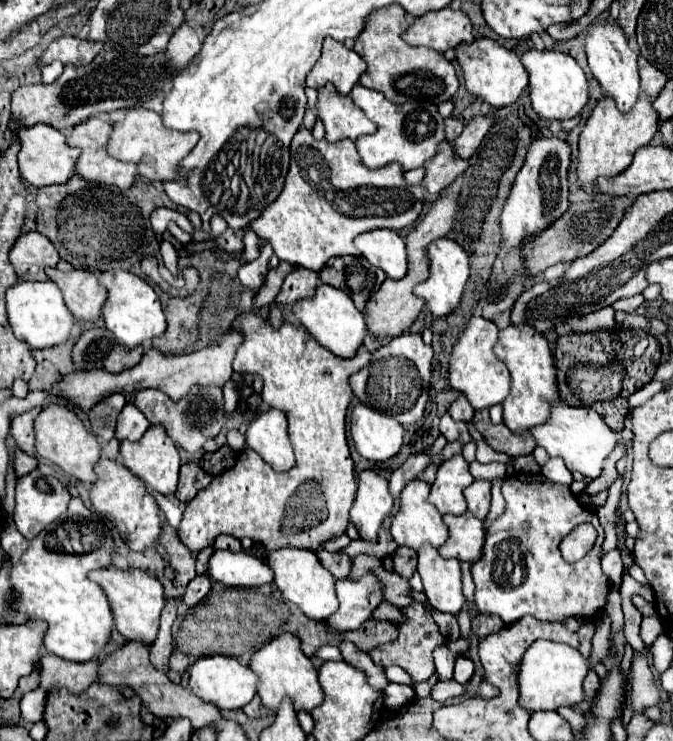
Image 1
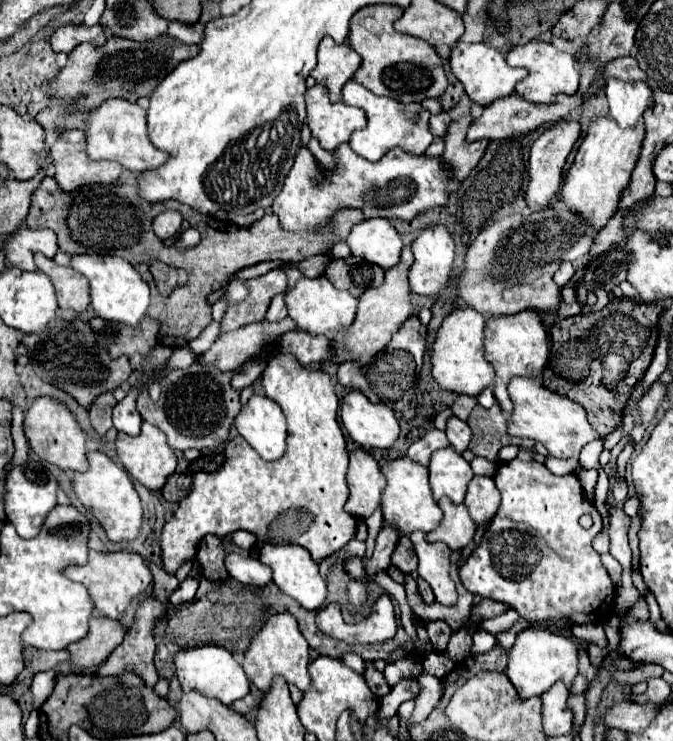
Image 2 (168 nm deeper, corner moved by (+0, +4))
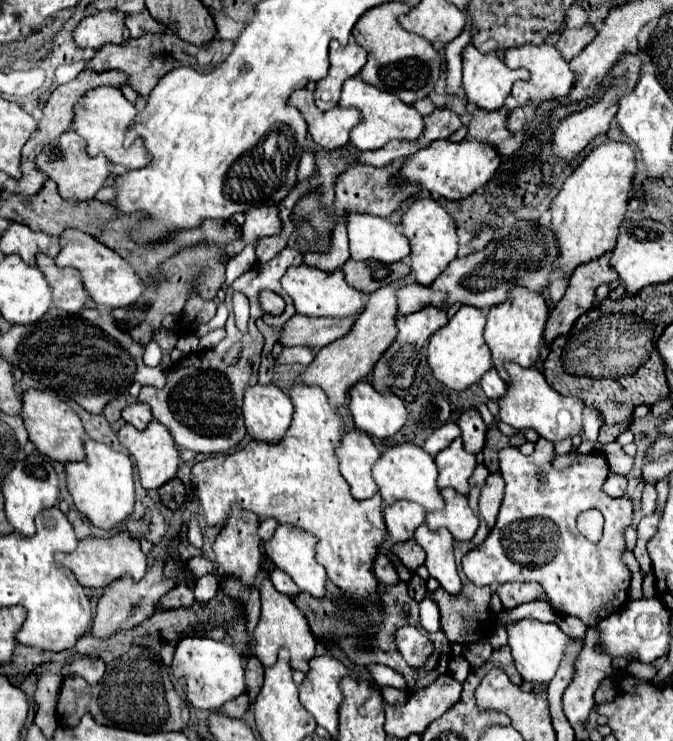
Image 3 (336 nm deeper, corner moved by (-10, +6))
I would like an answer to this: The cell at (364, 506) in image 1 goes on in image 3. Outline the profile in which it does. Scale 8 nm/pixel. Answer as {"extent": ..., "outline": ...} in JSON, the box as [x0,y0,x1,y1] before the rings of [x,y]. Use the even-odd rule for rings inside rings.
{"extent":[336,429,380,499],"outline":[[[360,429],[344,431],[336,457],[342,477],[348,481],[354,499],[368,499],[378,493],[378,485],[372,479],[372,465],[380,453],[372,443],[372,437]]]}

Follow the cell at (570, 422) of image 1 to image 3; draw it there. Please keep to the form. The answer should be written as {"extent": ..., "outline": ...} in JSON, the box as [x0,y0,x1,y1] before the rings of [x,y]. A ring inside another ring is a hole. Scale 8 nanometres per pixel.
{"extent":[498,363,584,443],"outline":[[[508,363],[508,375],[510,375],[510,383],[506,389],[506,395],[500,397],[498,403],[498,415],[500,421],[514,427],[514,429],[534,429],[538,431],[544,439],[558,443],[566,437],[574,437],[582,433],[582,409],[584,403],[578,397],[572,395],[560,395],[558,391],[554,391],[544,373],[540,373],[538,369],[524,369],[516,363]]]}

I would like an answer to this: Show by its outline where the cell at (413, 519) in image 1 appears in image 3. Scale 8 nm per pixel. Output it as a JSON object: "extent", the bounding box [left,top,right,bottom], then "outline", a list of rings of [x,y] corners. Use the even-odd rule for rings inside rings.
{"extent":[372,443,444,511],"outline":[[[414,443],[394,445],[388,451],[384,451],[372,469],[372,477],[378,485],[378,493],[382,495],[386,503],[408,499],[408,501],[420,503],[426,511],[438,511],[444,507],[444,499],[440,497],[438,487],[436,487],[438,471],[436,471],[434,459],[422,447]]]}

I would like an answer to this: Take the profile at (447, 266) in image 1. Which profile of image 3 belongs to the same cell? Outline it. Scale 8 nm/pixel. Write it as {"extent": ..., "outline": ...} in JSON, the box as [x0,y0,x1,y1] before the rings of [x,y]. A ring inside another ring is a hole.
{"extent":[398,199,458,285],"outline":[[[418,199],[402,215],[402,221],[398,225],[400,233],[410,243],[410,269],[416,275],[416,281],[420,285],[430,285],[448,265],[450,261],[456,259],[458,253],[458,235],[456,235],[456,225],[452,217],[446,213],[446,209],[436,203],[434,199]]]}

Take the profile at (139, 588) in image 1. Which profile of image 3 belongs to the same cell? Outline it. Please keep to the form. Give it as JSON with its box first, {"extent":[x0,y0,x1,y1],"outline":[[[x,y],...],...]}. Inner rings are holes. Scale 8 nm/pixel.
{"extent":[54,531,146,587],"outline":[[[120,531],[108,539],[100,539],[100,537],[84,537],[80,539],[78,549],[74,549],[72,553],[56,553],[54,557],[60,565],[72,569],[72,573],[76,575],[76,579],[84,585],[84,587],[106,587],[110,585],[110,581],[114,581],[116,577],[120,577],[122,573],[130,573],[134,579],[140,579],[146,569],[146,555],[140,549],[140,543],[136,539],[130,537],[128,531]]]}

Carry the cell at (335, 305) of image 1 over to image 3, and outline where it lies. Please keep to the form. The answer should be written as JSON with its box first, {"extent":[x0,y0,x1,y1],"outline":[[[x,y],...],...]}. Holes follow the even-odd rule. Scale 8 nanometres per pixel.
{"extent":[282,263,364,317],"outline":[[[302,263],[298,267],[288,269],[288,273],[282,277],[282,287],[292,297],[296,311],[302,313],[302,315],[310,315],[310,317],[348,317],[348,315],[356,315],[364,309],[362,293],[358,289],[352,289],[344,281],[344,273],[340,269],[328,273],[328,271],[322,271],[318,267]]]}

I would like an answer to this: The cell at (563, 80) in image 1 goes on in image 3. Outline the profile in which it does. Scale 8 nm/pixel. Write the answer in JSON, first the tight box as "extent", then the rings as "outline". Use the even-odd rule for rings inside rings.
{"extent":[504,45,574,105],"outline":[[[522,45],[522,47],[514,47],[504,51],[504,63],[510,69],[528,69],[530,71],[530,79],[528,81],[518,81],[512,89],[512,97],[516,99],[518,105],[528,105],[528,101],[532,101],[532,105],[540,105],[548,99],[558,99],[558,97],[566,97],[574,85],[574,73],[570,71],[568,63],[560,57],[558,49],[552,45]]]}

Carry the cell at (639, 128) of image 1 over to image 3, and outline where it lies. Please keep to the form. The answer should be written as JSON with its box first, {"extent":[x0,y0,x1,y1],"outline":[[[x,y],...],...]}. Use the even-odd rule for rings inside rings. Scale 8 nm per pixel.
{"extent":[550,141,634,277],"outline":[[[606,141],[596,147],[564,181],[550,205],[552,231],[560,245],[556,269],[562,271],[562,275],[570,277],[578,265],[594,261],[616,247],[618,227],[628,209],[634,167],[634,151],[628,143]]]}

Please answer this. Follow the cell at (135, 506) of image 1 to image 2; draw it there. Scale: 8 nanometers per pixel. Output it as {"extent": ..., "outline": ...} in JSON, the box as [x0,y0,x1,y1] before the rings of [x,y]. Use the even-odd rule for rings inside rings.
{"extent":[72,451,144,541],"outline":[[[90,451],[88,463],[90,463],[90,469],[86,473],[74,473],[72,483],[74,483],[76,497],[84,503],[84,507],[88,507],[96,515],[96,519],[104,527],[110,541],[136,539],[138,531],[142,529],[142,523],[144,523],[144,511],[142,511],[140,497],[130,481],[128,471],[122,465],[108,459],[100,451]]]}

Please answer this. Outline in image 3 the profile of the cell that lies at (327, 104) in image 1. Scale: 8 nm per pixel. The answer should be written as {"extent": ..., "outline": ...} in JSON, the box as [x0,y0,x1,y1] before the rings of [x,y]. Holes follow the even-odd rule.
{"extent":[288,89,360,151],"outline":[[[308,89],[294,91],[288,97],[288,105],[300,109],[300,113],[308,123],[308,131],[310,131],[308,135],[318,147],[328,151],[344,147],[350,141],[352,127],[360,121],[360,113],[354,107],[348,107],[348,109],[336,107],[330,111],[320,111],[314,105],[312,91]]]}

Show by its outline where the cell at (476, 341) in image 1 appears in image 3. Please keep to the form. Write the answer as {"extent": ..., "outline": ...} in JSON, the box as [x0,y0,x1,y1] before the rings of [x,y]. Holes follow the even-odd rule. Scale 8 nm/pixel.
{"extent":[428,305,492,391],"outline":[[[462,305],[456,315],[450,319],[450,323],[442,329],[438,329],[430,341],[428,341],[428,365],[434,373],[434,377],[444,383],[450,389],[464,391],[470,385],[478,383],[480,377],[492,367],[492,357],[490,349],[484,341],[484,325],[486,317],[482,315],[480,309]]]}

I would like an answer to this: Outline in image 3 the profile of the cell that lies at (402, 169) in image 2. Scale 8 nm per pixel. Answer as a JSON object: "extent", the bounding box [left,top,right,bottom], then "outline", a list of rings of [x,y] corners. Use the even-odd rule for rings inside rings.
{"extent":[400,139,502,199],"outline":[[[476,139],[464,141],[434,141],[430,147],[406,157],[404,169],[400,169],[400,179],[404,181],[418,181],[428,191],[440,193],[446,199],[464,199],[474,191],[482,189],[498,171],[502,157],[498,155],[496,147],[490,143],[482,143]]]}

